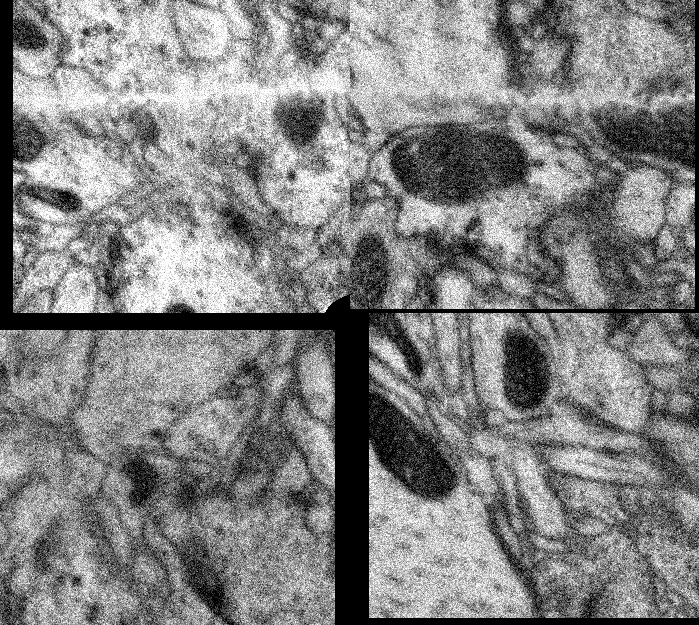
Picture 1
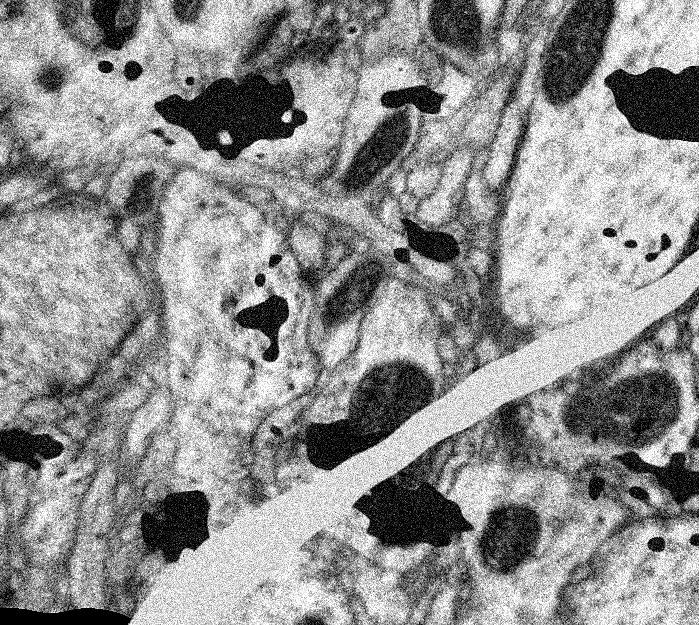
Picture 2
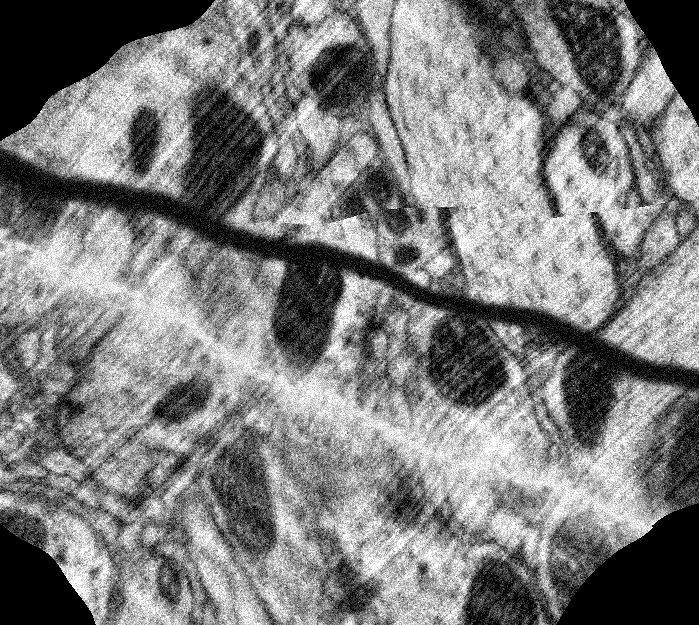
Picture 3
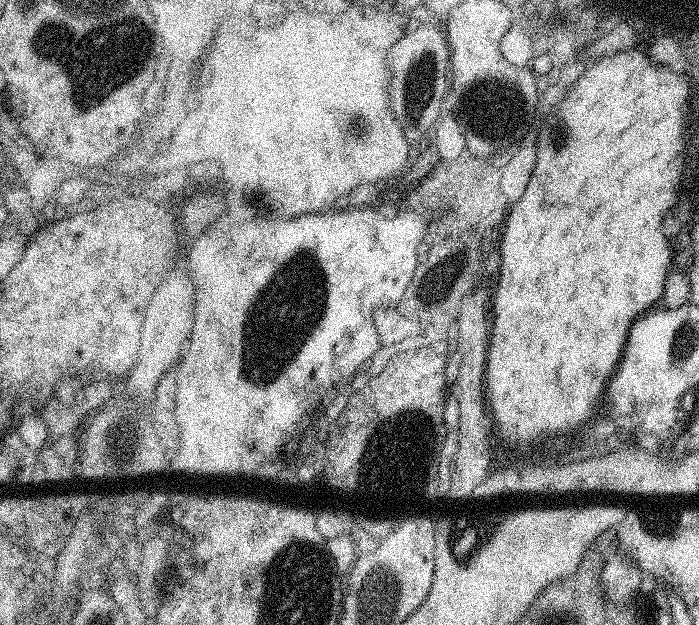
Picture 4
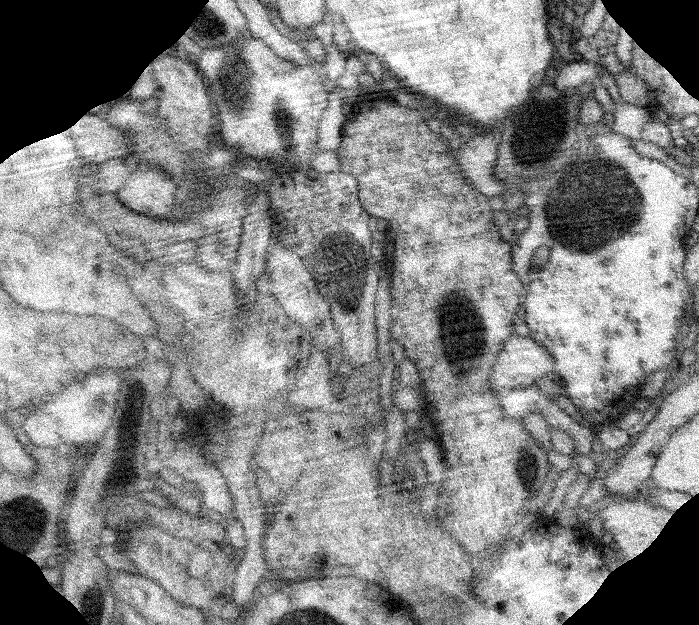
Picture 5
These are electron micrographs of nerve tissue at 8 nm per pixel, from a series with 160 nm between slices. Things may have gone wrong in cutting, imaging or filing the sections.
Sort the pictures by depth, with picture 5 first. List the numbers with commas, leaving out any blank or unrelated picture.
5, 1, 2, 4, 3

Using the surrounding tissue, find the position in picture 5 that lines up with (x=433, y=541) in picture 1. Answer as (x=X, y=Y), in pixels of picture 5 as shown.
(x=395, y=26)

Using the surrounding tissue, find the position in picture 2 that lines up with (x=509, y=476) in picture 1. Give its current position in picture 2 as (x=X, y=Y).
(x=503, y=72)

